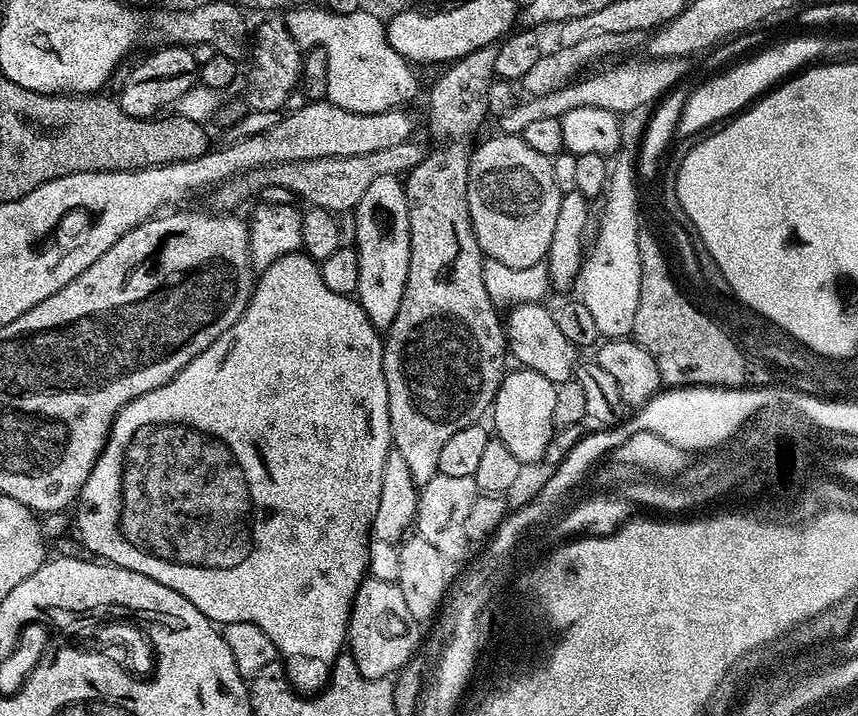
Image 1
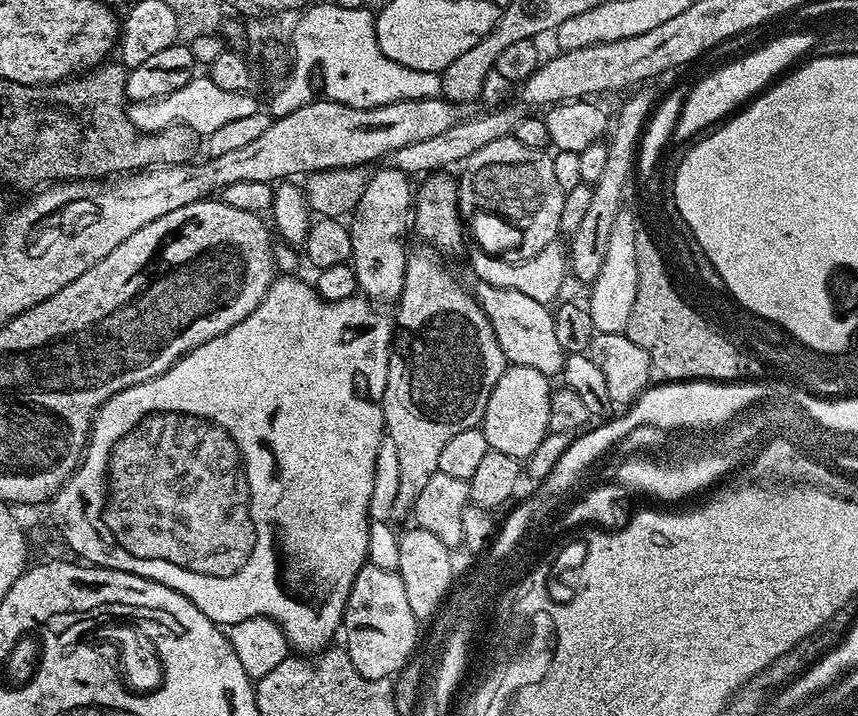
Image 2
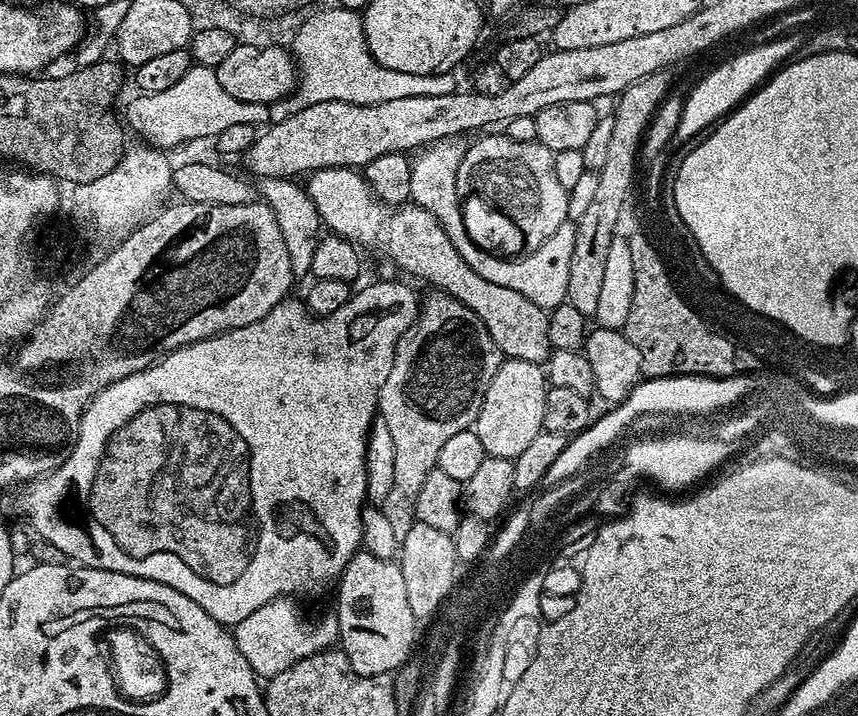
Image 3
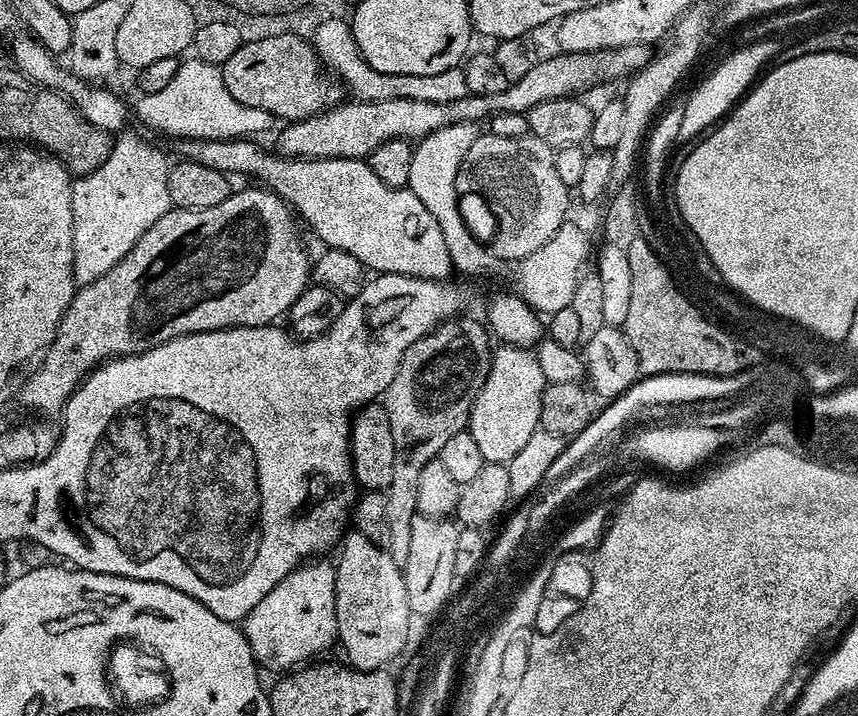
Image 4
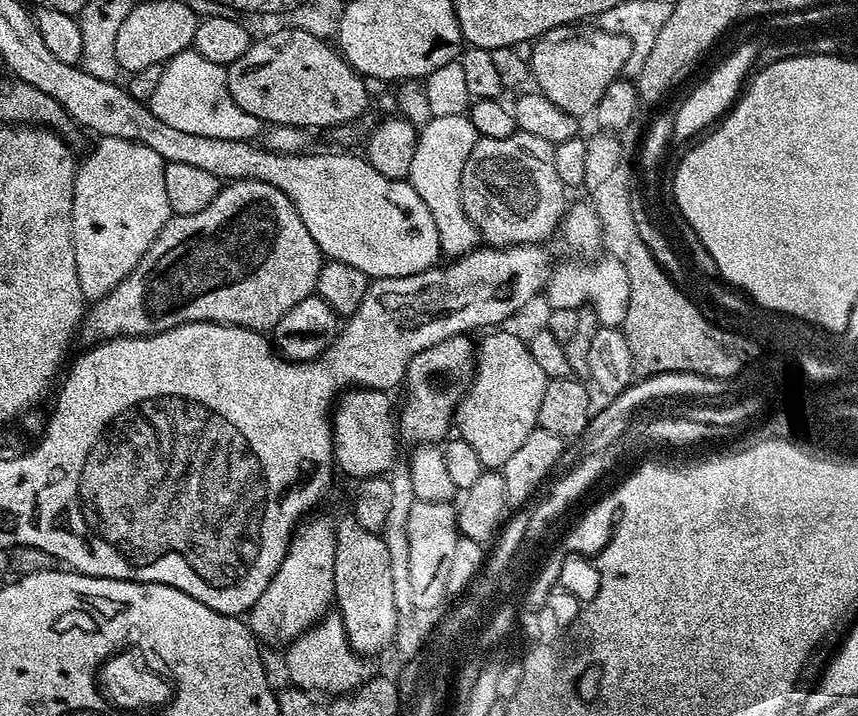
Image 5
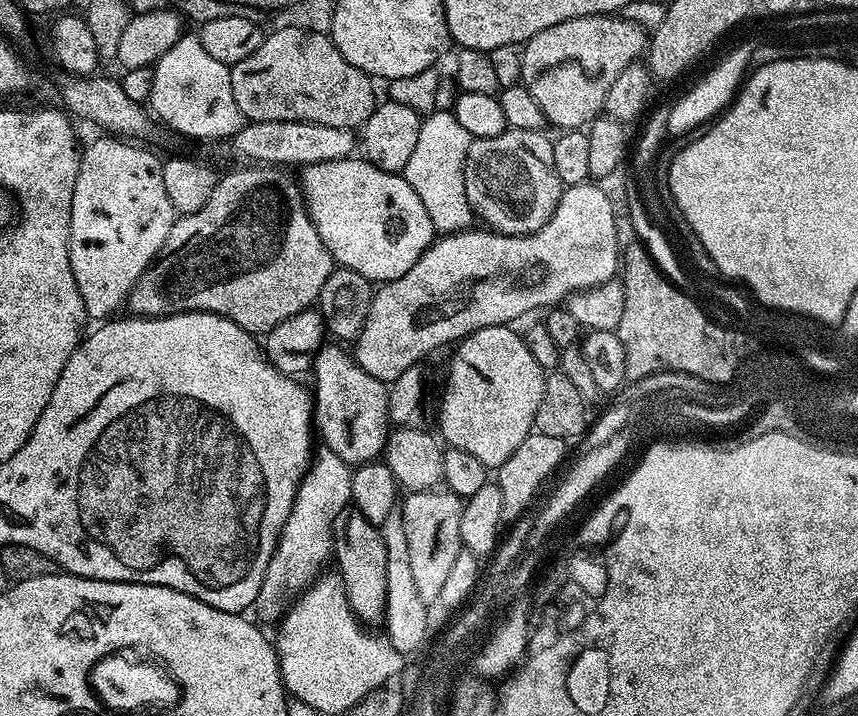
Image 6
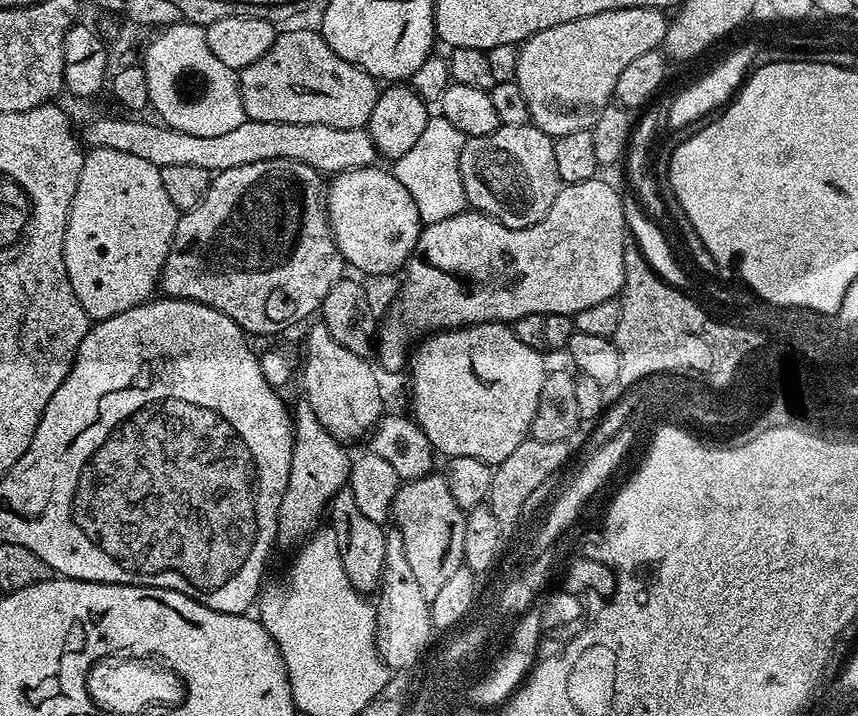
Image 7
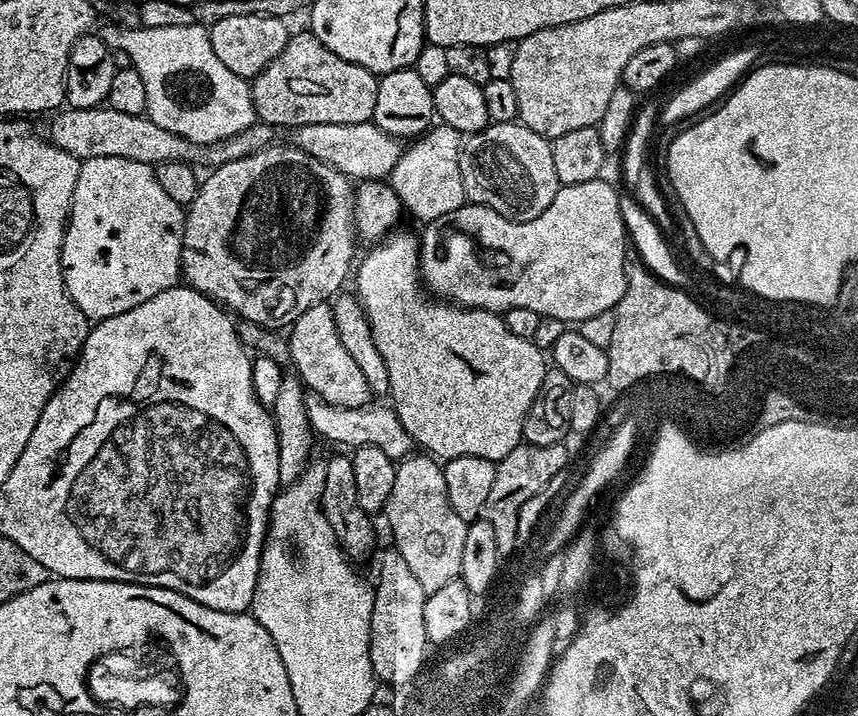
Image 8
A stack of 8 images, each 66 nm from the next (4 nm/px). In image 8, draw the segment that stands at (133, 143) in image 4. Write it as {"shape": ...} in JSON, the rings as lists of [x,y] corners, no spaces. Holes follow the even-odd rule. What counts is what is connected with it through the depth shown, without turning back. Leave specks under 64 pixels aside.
{"shape":[[[90,158],[80,161],[78,170],[78,182],[74,182],[74,198],[72,199],[72,209],[68,215],[68,228],[64,231],[64,241],[60,251],[60,261],[62,262],[62,278],[68,291],[68,297],[82,310],[82,314],[87,316],[89,321],[99,322],[106,318],[114,318],[114,314],[126,314],[126,310],[134,310],[134,306],[142,306],[142,302],[150,302],[154,294],[162,294],[162,290],[170,290],[181,283],[180,255],[184,245],[184,217],[185,209],[174,198],[169,198],[162,191],[162,186],[158,183],[156,170],[153,165],[134,162],[130,158]]]}

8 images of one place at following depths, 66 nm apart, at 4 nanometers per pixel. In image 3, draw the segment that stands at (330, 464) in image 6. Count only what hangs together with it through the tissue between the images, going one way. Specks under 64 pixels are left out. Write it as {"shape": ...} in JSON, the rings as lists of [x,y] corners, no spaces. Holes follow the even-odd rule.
{"shape":[[[288,598],[271,600],[266,606],[254,610],[250,618],[242,618],[242,622],[234,625],[234,635],[238,650],[242,650],[242,658],[250,662],[250,670],[257,678],[271,678],[282,674],[294,662],[302,662],[302,658],[310,658],[310,654],[331,649],[340,639],[340,631],[333,617],[320,620],[316,628],[304,624],[298,609]]]}

